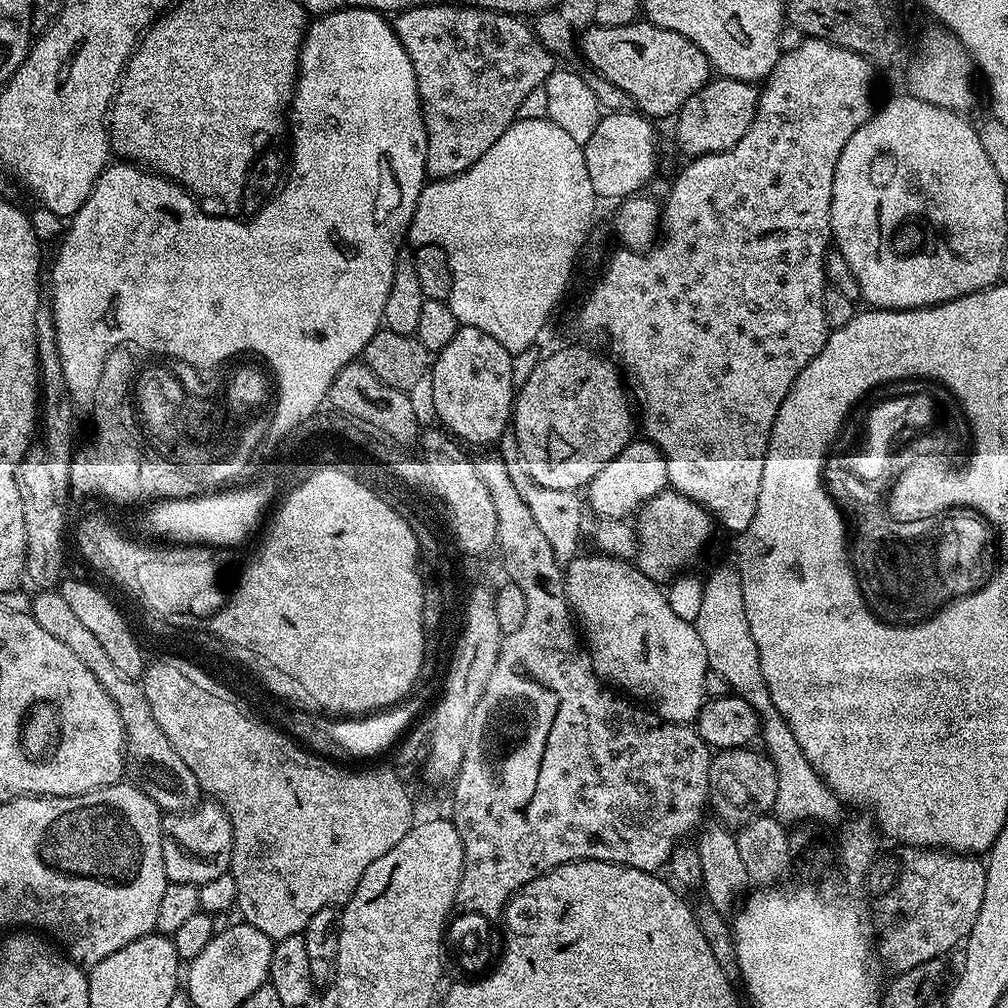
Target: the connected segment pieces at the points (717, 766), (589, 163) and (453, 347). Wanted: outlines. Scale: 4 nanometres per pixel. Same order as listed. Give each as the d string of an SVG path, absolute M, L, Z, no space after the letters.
M755 747L722 748L713 755L708 775L708 798L710 808L716 811L715 819L728 825L733 830L745 828L754 818L771 813L776 798L776 767L774 762L763 751Z
M636 110L609 111L601 115L597 129L590 140L582 145L586 158L586 174L590 174L590 182L594 186L597 197L604 196L611 202L619 201L625 196L635 196L648 184L648 179L656 172L656 132L652 129L653 121Z
M463 326L441 352L435 353L430 383L434 390L436 420L457 441L465 445L492 444L504 431L509 431L514 407L512 360L513 353L508 352L502 342L482 330Z

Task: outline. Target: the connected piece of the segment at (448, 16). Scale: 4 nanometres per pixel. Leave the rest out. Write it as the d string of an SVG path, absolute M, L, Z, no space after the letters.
M426 2L417 8L405 8L403 12L395 13L391 21L392 28L414 66L414 78L420 99L420 117L424 119L426 126L426 173L432 180L449 180L452 176L460 175L470 166L474 166L474 162L478 162L478 158L482 158L482 154L486 154L486 150L490 150L490 146L494 146L494 142L498 142L498 138L502 138L504 131L518 119L519 107L525 101L526 94L535 87L543 85L553 72L553 53L544 48L533 29L520 20L523 19L519 15L492 12L489 8L472 8L467 2L460 2L460 4Z

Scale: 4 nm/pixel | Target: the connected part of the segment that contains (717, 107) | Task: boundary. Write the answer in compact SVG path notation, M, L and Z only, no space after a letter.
M712 78L680 108L675 117L676 140L685 157L706 156L710 152L730 150L750 130L760 93L755 83L747 80Z

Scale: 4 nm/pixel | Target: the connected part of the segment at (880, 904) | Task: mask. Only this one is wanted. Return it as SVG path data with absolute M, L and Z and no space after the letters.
M905 847L900 877L892 889L874 904L875 951L893 973L912 970L922 962L947 957L952 947L968 939L978 910L982 910L982 894L986 894L986 864L983 859L963 852L938 848Z

